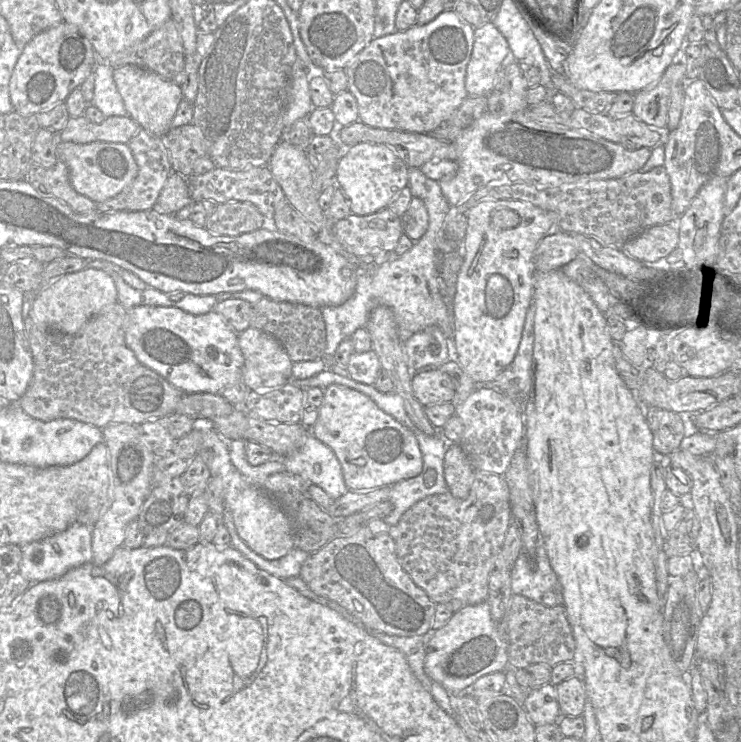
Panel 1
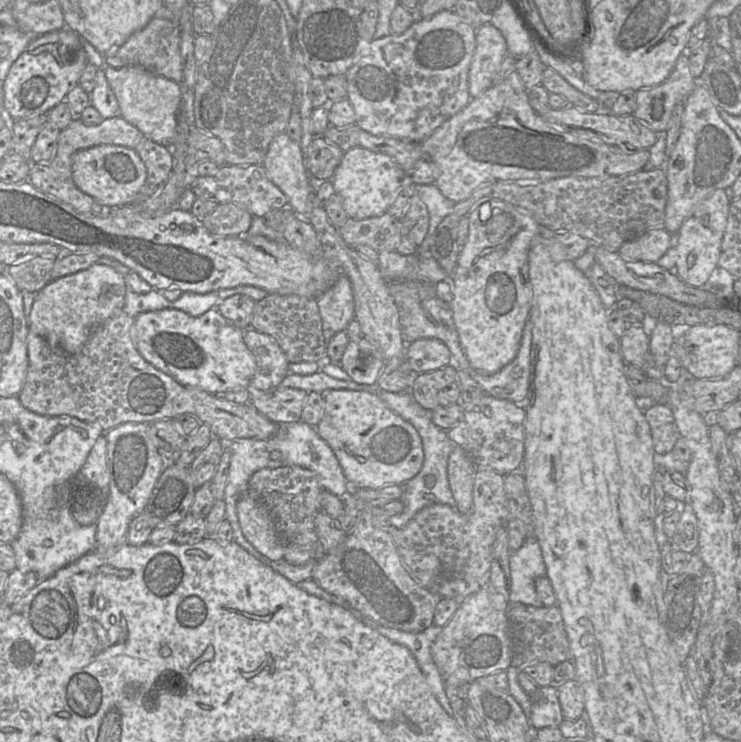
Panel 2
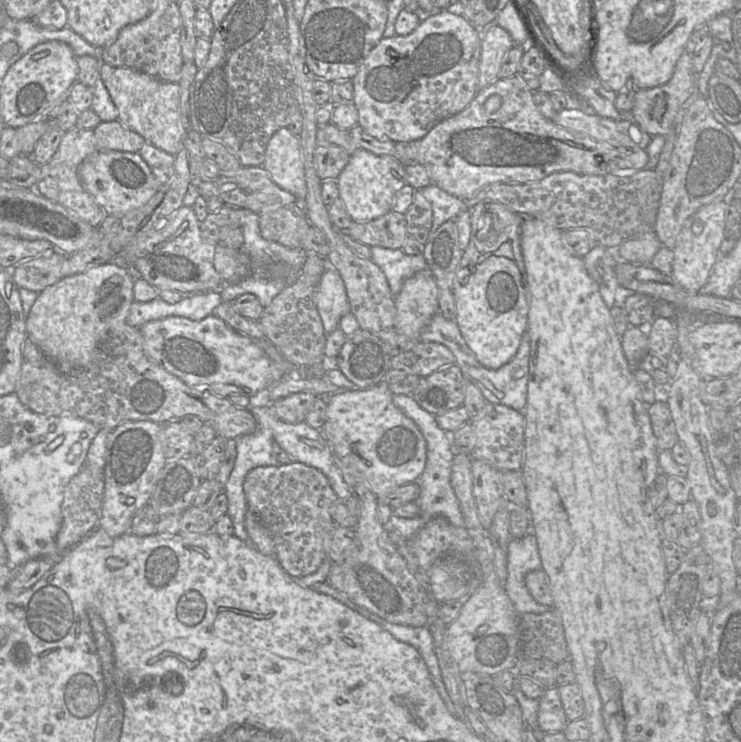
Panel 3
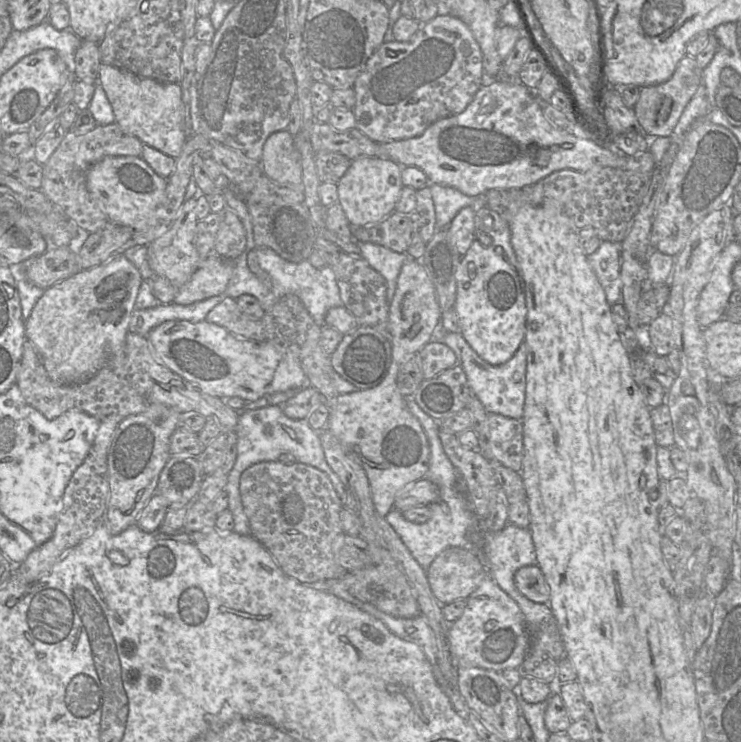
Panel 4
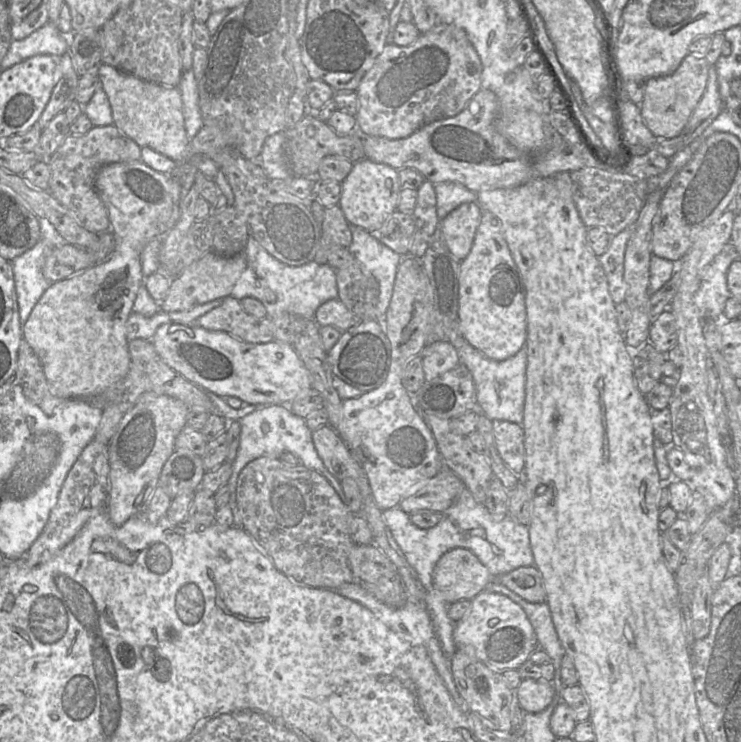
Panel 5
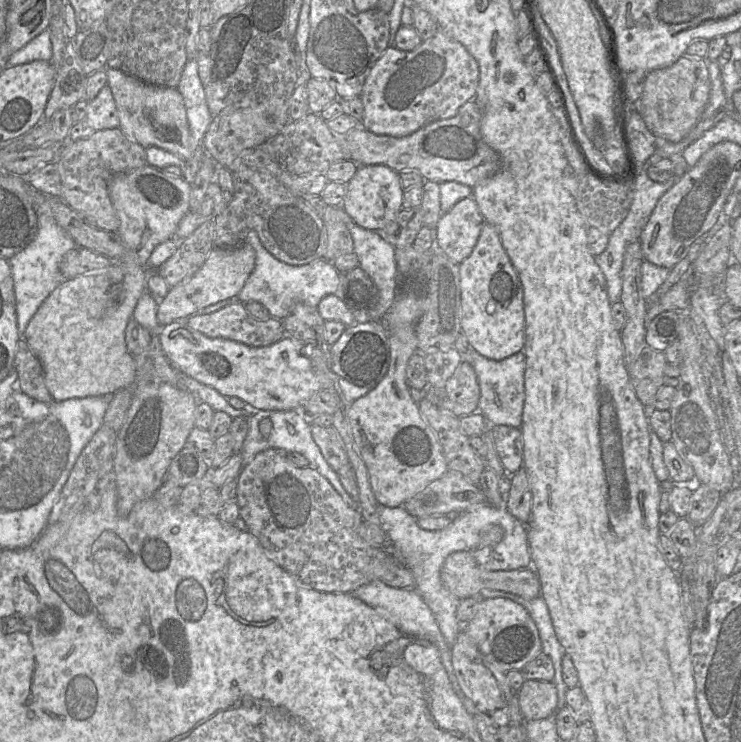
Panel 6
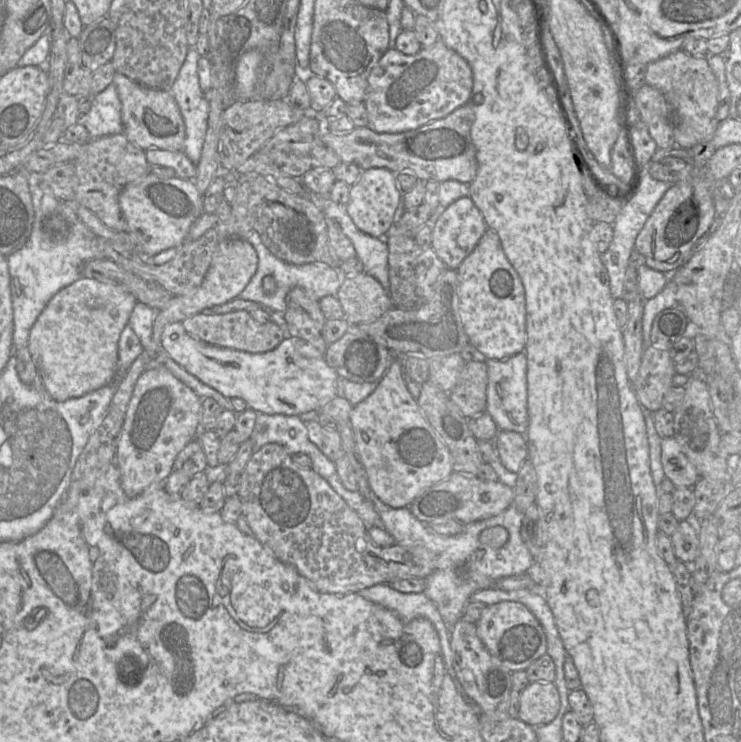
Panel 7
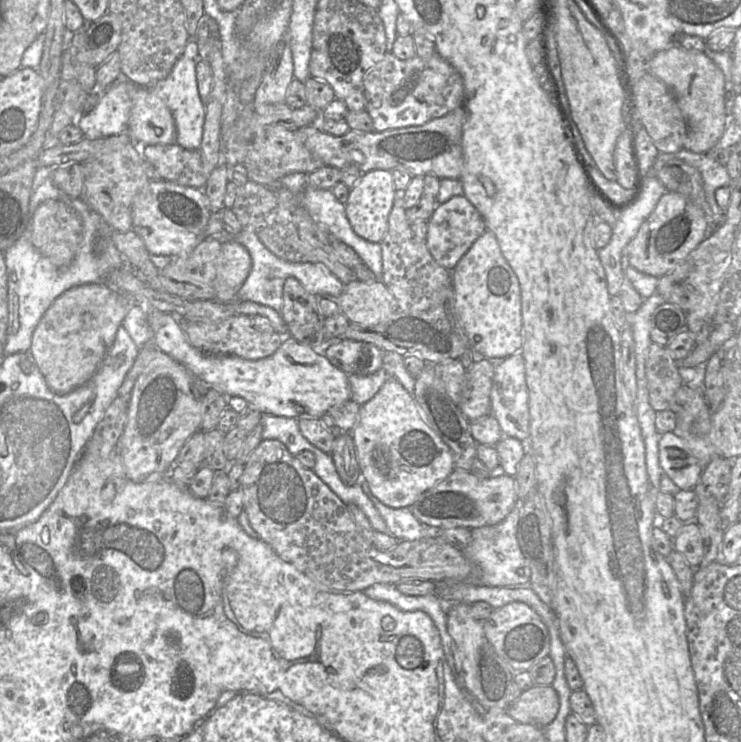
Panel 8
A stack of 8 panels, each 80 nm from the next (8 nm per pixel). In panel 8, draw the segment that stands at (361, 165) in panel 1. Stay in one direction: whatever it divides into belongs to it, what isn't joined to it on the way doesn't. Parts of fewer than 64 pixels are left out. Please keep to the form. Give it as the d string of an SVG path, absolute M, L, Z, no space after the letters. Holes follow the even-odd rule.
M375 169L363 173L360 180L350 189L345 203L346 216L354 232L369 242L380 243L388 231L388 218L395 196L391 171Z

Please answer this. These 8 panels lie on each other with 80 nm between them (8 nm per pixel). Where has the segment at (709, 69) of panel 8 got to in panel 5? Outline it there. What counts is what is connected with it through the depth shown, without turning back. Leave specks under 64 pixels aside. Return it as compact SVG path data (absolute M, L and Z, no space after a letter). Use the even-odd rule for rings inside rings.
M689 53L674 73L645 81L640 113L646 127L658 140L671 139L682 132L705 91L708 68L704 56Z

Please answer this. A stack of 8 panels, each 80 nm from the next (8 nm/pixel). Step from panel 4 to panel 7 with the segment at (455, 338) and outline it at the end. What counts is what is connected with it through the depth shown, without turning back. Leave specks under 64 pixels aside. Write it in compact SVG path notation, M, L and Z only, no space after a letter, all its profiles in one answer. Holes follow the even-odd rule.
M520 352L503 360L487 359L485 363L488 374L485 411L499 430L525 434L528 428L526 354Z

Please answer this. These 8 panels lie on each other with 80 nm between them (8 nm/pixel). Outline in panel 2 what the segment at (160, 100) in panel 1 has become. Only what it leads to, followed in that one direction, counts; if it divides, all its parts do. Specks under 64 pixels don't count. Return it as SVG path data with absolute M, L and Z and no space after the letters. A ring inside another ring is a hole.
M106 66L104 72L119 103L121 117L135 126L145 137L171 149L177 135L178 112L182 97L181 84L140 66L121 68Z

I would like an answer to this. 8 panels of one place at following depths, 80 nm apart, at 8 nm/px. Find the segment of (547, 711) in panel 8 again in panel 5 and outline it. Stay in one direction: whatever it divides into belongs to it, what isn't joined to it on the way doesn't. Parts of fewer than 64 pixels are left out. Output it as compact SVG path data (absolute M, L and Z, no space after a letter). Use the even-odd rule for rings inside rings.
M525 678L518 686L517 693L521 708L525 712L536 714L551 704L555 689L551 682Z

